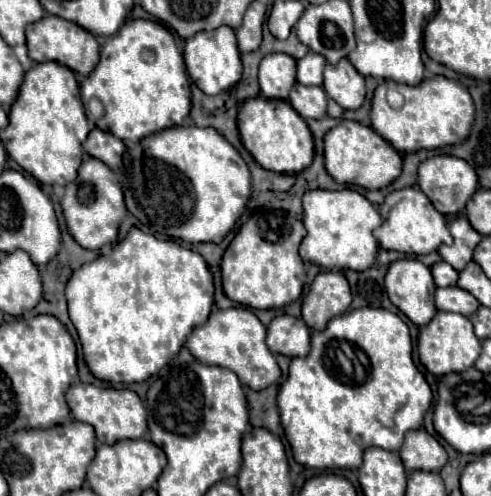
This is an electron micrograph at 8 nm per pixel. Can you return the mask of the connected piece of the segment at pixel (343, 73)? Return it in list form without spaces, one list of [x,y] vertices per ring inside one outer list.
[[[341,58],[335,66],[325,66],[323,88],[345,110],[357,110],[365,102],[365,78],[347,58]]]

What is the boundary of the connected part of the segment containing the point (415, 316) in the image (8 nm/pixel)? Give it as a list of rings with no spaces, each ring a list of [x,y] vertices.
[[[403,258],[391,262],[387,276],[385,276],[385,290],[389,294],[389,300],[417,326],[425,326],[437,312],[433,304],[433,292],[435,292],[435,282],[431,276],[431,270],[421,264],[419,260],[413,258]]]

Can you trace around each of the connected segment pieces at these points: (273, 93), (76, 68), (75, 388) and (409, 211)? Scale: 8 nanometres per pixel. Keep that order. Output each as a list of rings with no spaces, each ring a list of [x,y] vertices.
[[[283,52],[267,54],[259,64],[259,84],[265,98],[285,100],[295,84],[295,58]]]
[[[47,14],[39,22],[27,26],[25,34],[27,34],[29,56],[35,62],[55,60],[55,62],[65,64],[67,68],[71,68],[73,72],[79,72],[79,74],[89,74],[99,62],[99,44],[97,44],[95,34],[91,34],[89,30],[83,30],[79,24],[67,22],[55,14]]]
[[[73,384],[67,390],[67,404],[79,422],[87,422],[95,428],[95,434],[105,444],[115,444],[117,440],[137,440],[147,436],[147,412],[137,392],[99,388],[93,384]]]
[[[419,186],[393,190],[379,206],[379,212],[383,216],[383,224],[373,230],[373,236],[385,250],[397,250],[403,254],[429,254],[441,244],[453,242],[445,216],[431,206],[431,200],[421,192]]]

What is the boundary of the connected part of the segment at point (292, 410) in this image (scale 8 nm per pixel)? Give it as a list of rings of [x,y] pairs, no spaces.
[[[357,308],[357,310],[349,310],[345,314],[341,314],[339,318],[333,318],[327,326],[327,330],[315,332],[311,336],[311,350],[305,358],[293,358],[291,366],[289,366],[289,376],[287,380],[281,384],[279,394],[277,394],[277,406],[279,406],[279,414],[281,414],[281,424],[285,428],[285,436],[291,444],[291,452],[293,458],[309,468],[359,468],[361,466],[361,456],[363,450],[369,446],[377,446],[383,450],[399,450],[403,444],[403,436],[407,430],[417,430],[423,424],[423,416],[429,410],[431,402],[433,402],[433,392],[425,380],[425,376],[419,372],[419,368],[413,362],[413,342],[409,336],[409,328],[407,324],[391,310],[385,308]]]

